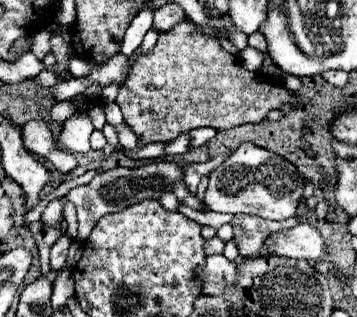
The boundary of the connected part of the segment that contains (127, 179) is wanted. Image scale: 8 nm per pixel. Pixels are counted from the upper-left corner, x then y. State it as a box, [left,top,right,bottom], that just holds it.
[65,160,185,240]

